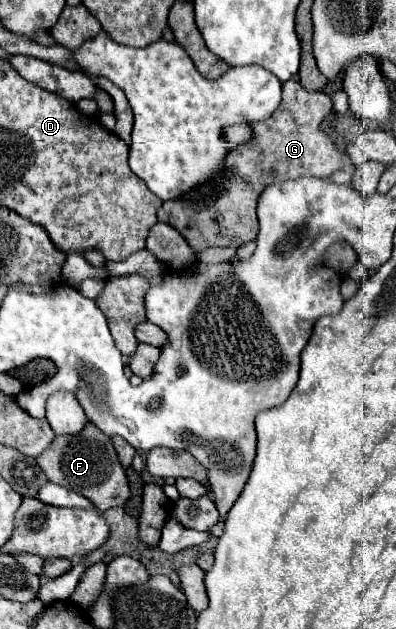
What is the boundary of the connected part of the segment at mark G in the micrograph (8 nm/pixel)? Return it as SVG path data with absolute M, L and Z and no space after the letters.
M296 79L282 83L282 103L266 121L252 123L254 137L248 145L228 153L228 173L204 187L196 187L176 201L162 203L158 221L172 225L182 233L194 253L208 247L240 247L258 235L256 201L264 187L276 181L296 179L300 175L328 177L334 171L352 165L334 143L320 131L322 119L332 111L332 99L326 93L308 93Z

